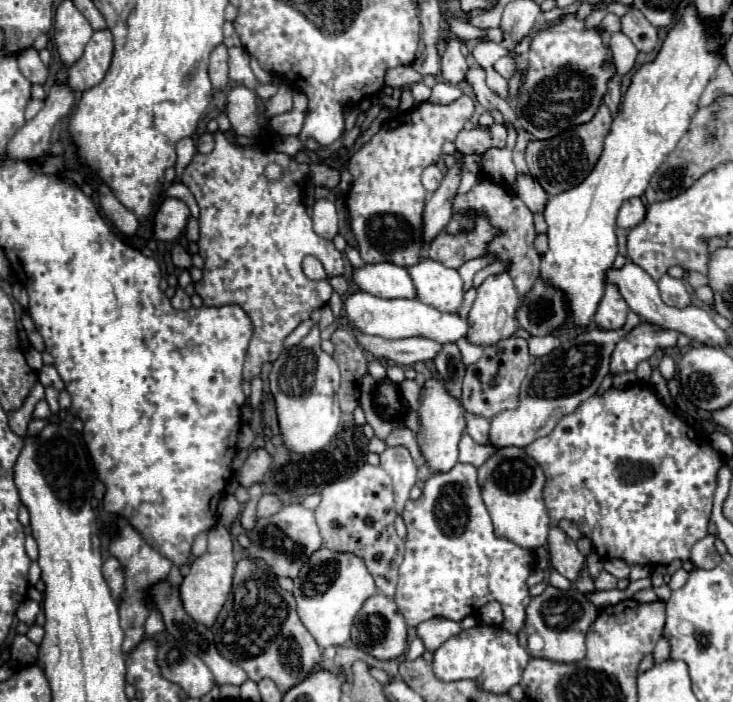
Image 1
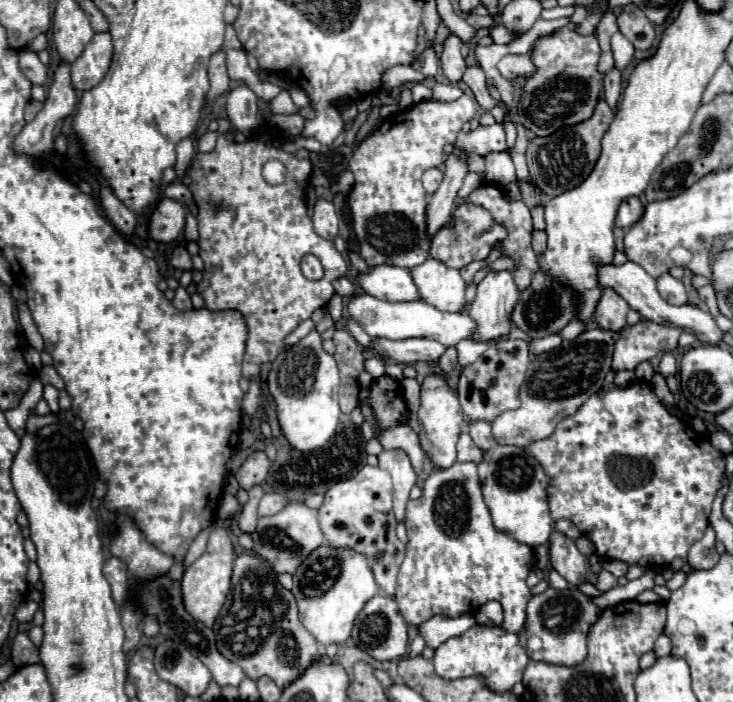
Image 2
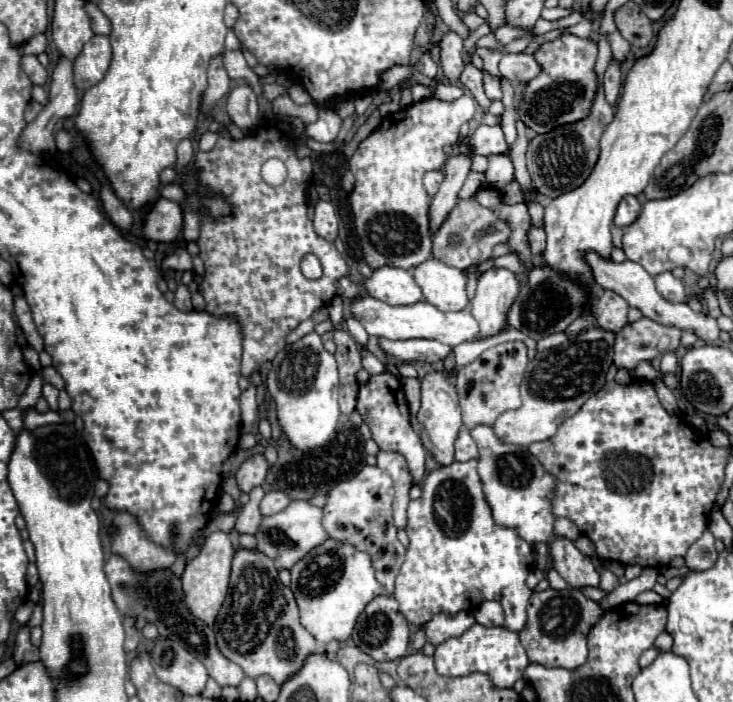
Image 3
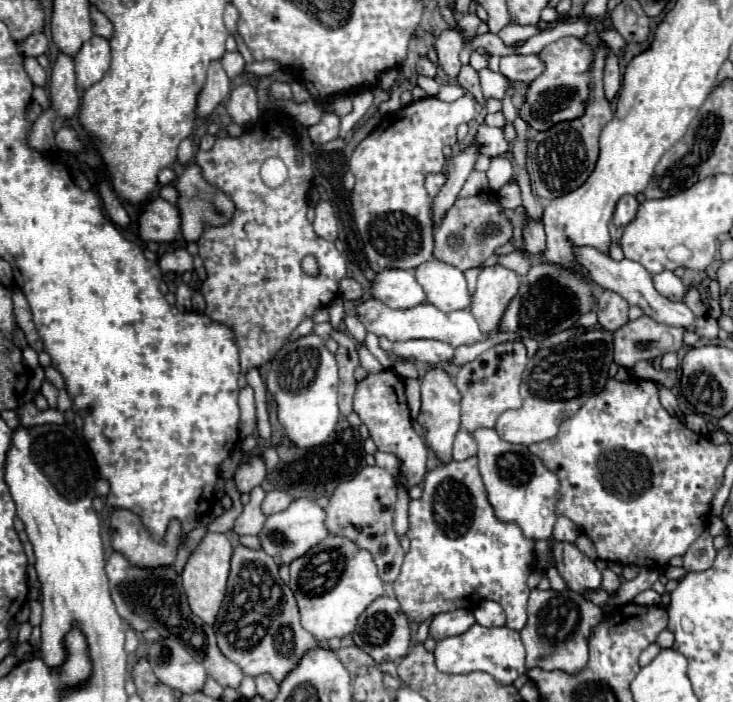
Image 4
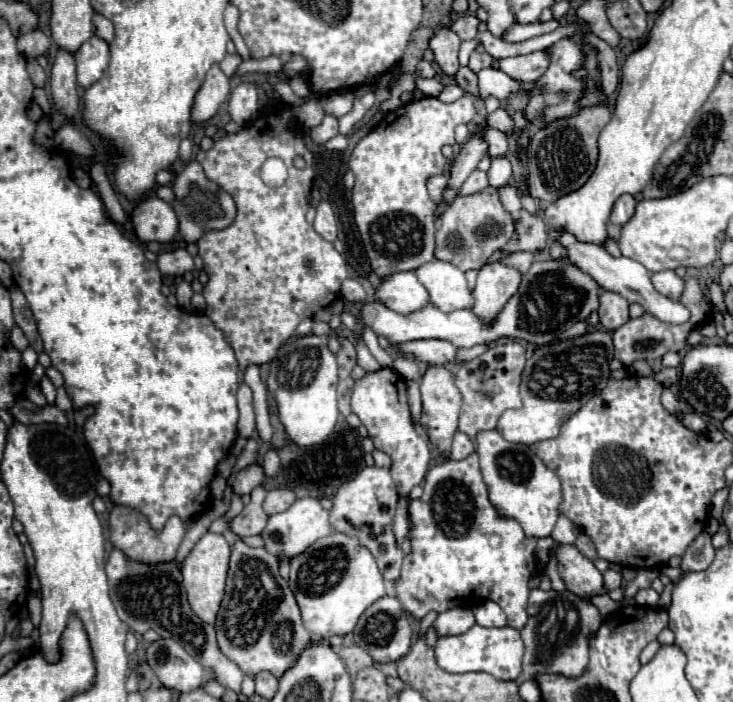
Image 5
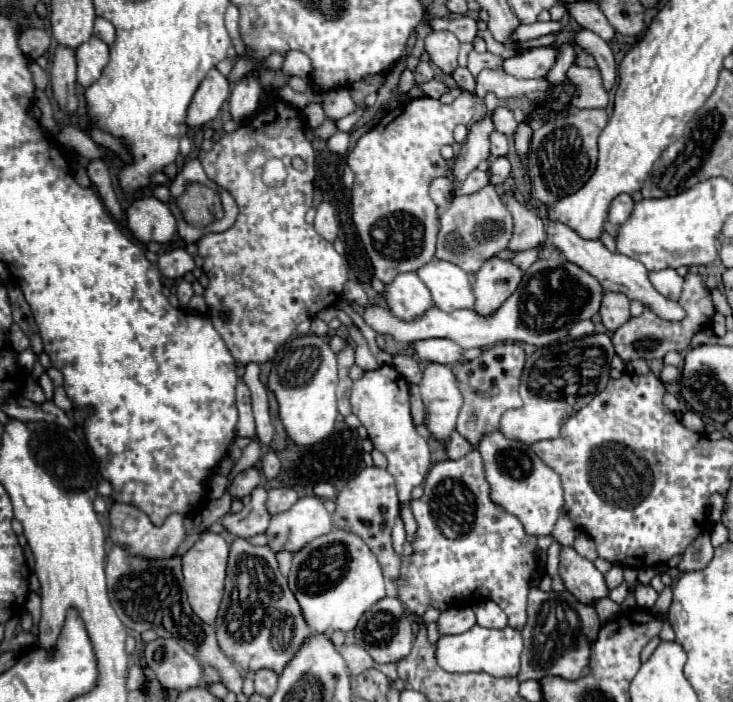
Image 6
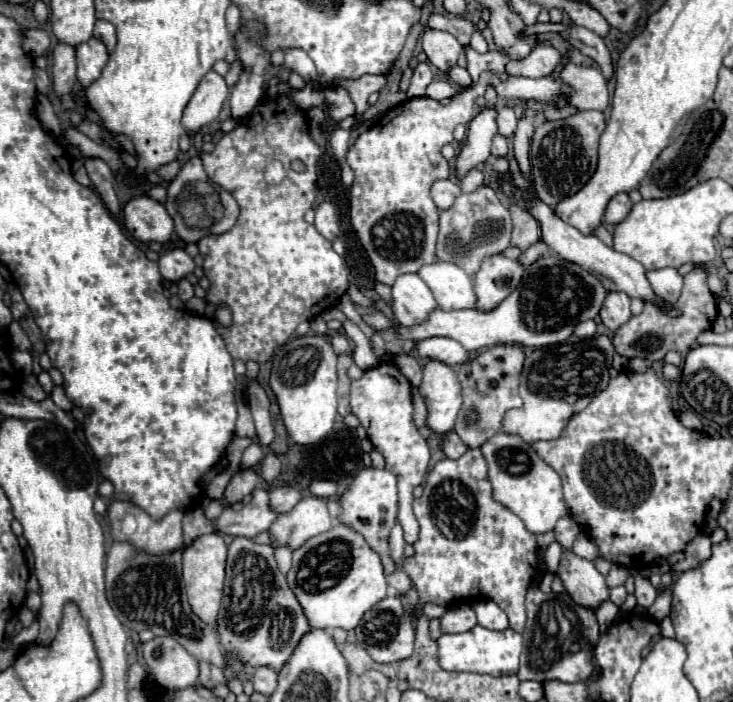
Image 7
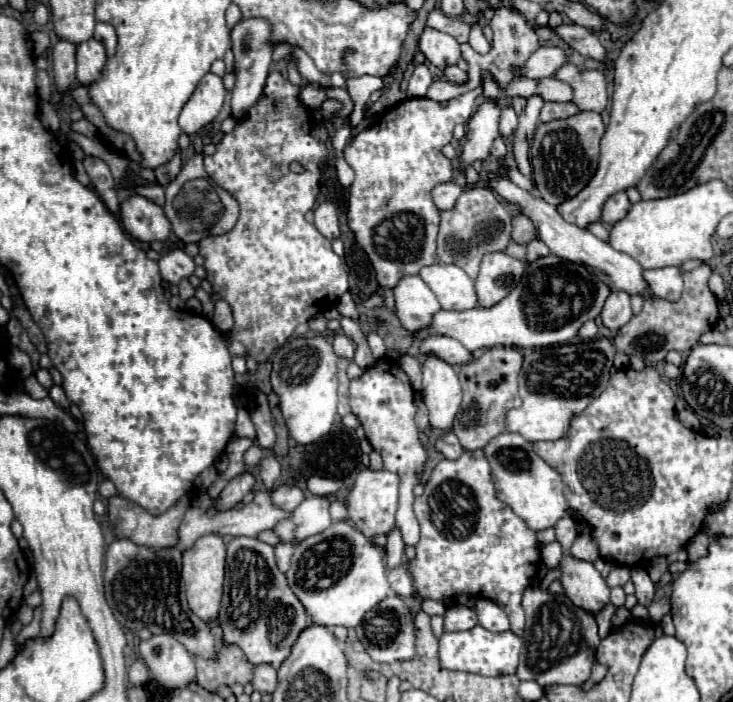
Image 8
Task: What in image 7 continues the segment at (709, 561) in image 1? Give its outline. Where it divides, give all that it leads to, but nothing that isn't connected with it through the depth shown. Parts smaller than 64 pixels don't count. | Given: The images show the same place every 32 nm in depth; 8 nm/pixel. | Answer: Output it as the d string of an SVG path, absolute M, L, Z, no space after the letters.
M702 532L700 536L696 536L690 544L688 544L688 548L686 548L686 558L682 560L682 562L676 562L674 566L672 566L672 570L674 572L684 572L684 570L690 570L690 568L694 568L694 566L698 566L702 560L706 560L708 556L710 556L710 546L712 546L712 542L710 542L710 536L706 534L706 532Z

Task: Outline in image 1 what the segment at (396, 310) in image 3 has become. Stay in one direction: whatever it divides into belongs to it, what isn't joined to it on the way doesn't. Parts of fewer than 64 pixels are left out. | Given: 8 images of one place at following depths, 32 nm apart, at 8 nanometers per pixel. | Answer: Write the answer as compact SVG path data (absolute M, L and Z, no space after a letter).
M354 292L346 298L346 314L352 326L360 328L364 334L370 336L382 336L382 338L412 338L412 336L422 336L436 340L440 344L454 344L460 338L466 338L470 332L470 320L462 318L458 314L448 314L440 312L418 298L414 300L384 300L376 298L368 292Z

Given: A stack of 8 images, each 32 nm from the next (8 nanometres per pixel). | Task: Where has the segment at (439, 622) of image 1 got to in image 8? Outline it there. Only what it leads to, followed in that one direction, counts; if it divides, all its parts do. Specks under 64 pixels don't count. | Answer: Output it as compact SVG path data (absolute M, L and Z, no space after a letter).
M450 606L444 614L444 630L456 632L456 630L470 630L478 624L478 616L466 608L466 606Z

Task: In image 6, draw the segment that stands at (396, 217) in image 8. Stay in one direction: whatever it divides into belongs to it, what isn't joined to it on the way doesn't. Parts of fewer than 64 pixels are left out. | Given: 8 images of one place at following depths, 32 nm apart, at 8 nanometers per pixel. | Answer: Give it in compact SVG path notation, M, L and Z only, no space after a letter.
M484 70L478 78L474 92L462 92L452 104L442 104L440 100L422 96L408 100L400 104L398 108L392 108L384 114L384 118L352 148L348 154L348 166L356 174L354 186L352 186L352 222L360 234L360 240L370 256L370 262L374 266L374 274L384 284L390 284L398 274L402 272L416 272L420 266L434 260L436 250L436 236L438 236L438 208L432 204L432 198L428 196L428 186L434 178L448 174L448 162L442 158L440 148L444 144L454 144L454 128L456 124L470 124L474 120L474 100L478 94L486 94L486 90L492 90L498 94L498 98L530 98L530 100L548 100L552 94L552 84L548 80L516 80L510 74L494 72L494 78L490 78L490 72Z

